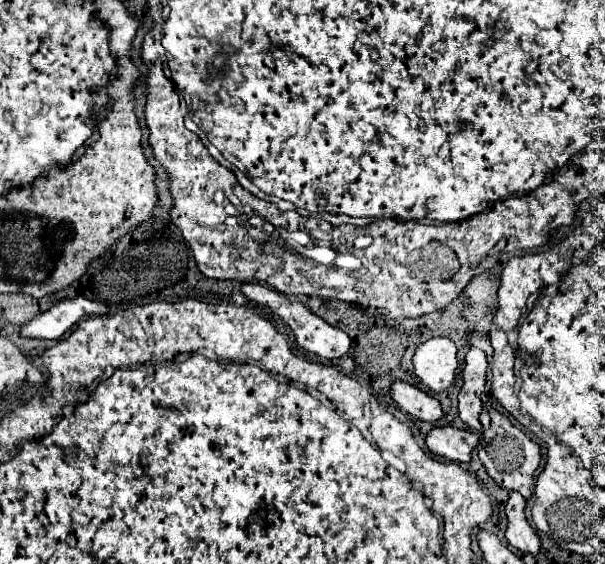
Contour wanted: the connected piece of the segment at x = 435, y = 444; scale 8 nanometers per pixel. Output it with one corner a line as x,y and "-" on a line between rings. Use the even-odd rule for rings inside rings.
433,427
427,437
425,445
431,453
451,459
455,463
469,463
473,447
479,443
479,437
471,431
457,429
457,427

